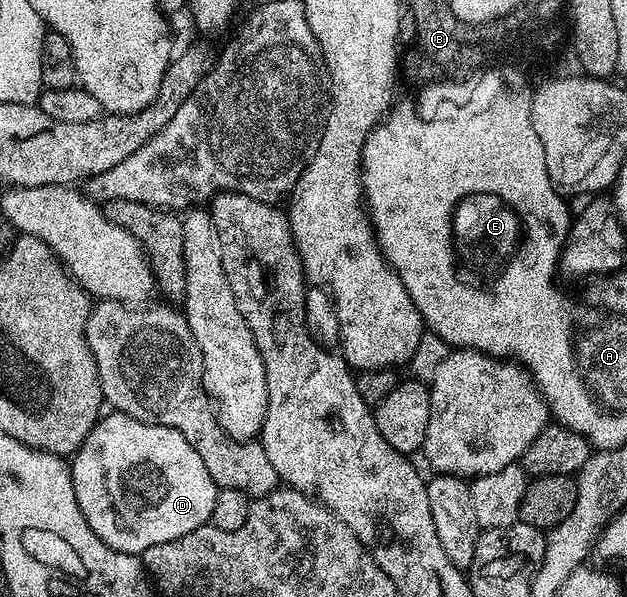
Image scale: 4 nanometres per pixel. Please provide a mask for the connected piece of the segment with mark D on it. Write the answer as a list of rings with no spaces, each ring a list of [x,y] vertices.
[[[104,414],[94,429],[70,460],[73,493],[89,529],[105,541],[107,547],[117,549],[126,555],[142,556],[145,549],[153,545],[165,545],[165,541],[177,541],[193,529],[201,529],[211,522],[214,501],[220,488],[215,486],[205,461],[197,454],[197,449],[177,433],[172,427],[149,425],[128,415]]]

